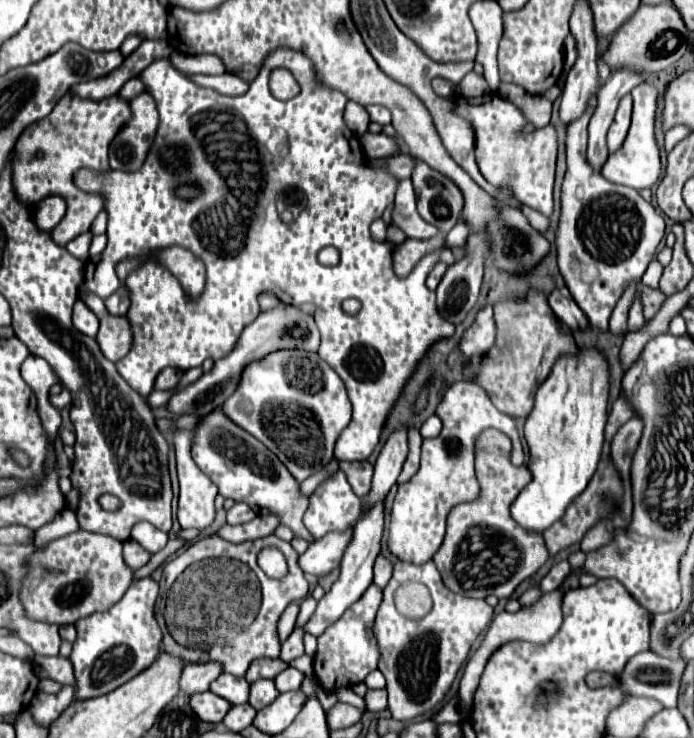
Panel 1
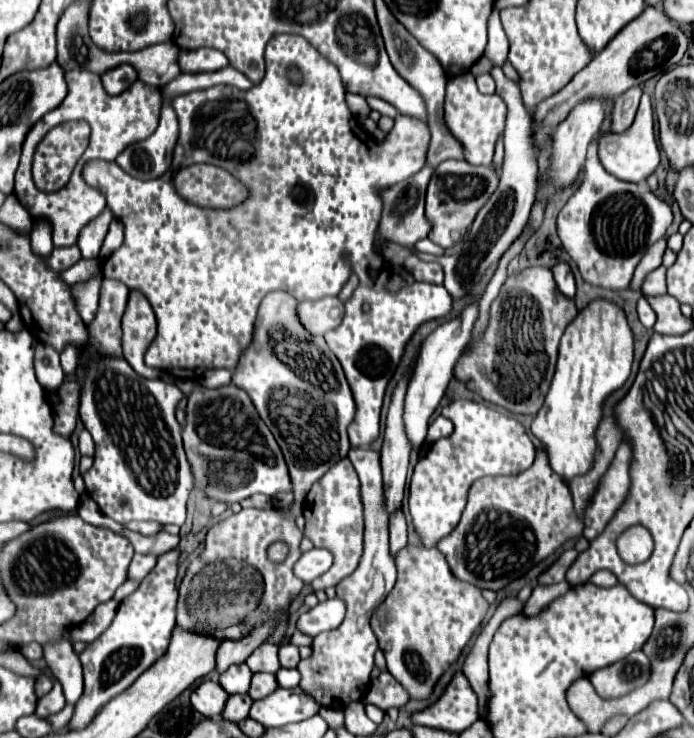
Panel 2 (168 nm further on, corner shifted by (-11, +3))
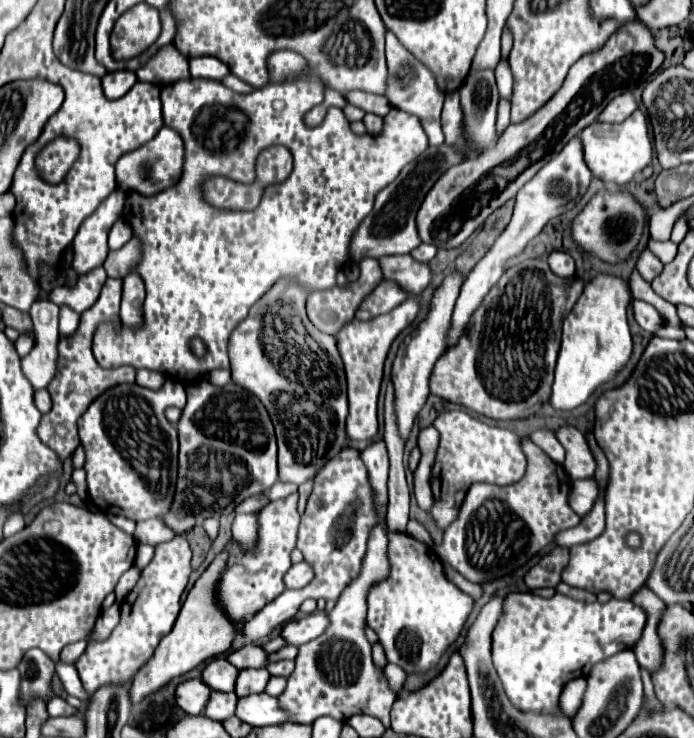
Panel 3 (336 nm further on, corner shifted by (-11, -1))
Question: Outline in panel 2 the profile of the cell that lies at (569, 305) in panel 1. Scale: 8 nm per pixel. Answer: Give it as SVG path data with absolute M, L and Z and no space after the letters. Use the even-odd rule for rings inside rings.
M560 262L560 264L556 264L556 266L552 268L552 274L554 274L554 280L556 280L560 292L562 292L564 296L568 296L568 298L574 298L576 286L574 286L574 276L572 276L570 266L568 266L566 262Z

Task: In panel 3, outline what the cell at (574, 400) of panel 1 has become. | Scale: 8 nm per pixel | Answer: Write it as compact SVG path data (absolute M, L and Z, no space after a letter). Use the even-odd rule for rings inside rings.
M596 276L578 298L572 312L564 318L562 348L556 364L556 378L552 386L550 406L558 412L576 410L594 390L614 380L626 368L632 356L632 336L626 320L626 306L630 292L626 282L616 276Z

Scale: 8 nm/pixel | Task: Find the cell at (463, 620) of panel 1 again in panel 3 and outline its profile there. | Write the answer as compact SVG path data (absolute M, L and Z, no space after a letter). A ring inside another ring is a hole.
M388 534L388 558L392 566L390 576L382 584L376 584L368 594L368 626L378 634L388 662L400 666L406 674L426 674L460 638L464 624L474 610L474 598L464 594L456 584L446 578L442 560L434 554L430 546L416 542L408 534Z

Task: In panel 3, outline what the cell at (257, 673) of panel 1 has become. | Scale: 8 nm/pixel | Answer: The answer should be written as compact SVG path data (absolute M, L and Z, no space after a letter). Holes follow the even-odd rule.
M254 644L254 646L244 646L232 654L228 654L228 662L234 664L236 668L240 670L246 670L246 668L268 668L268 652Z

